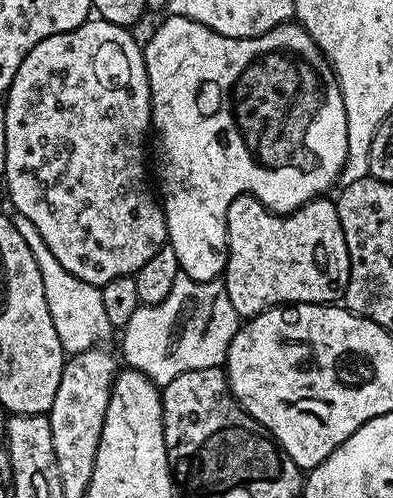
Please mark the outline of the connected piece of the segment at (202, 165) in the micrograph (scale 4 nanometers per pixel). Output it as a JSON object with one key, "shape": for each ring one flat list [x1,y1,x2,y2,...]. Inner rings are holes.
{"shape":[[169,16,166,19,150,36,149,43,146,41,143,46,147,80,151,84,151,130,154,135,161,137,161,171,158,172,157,178,155,174,155,186,159,191,161,209,165,211,165,223,169,233,167,245,175,248,182,275,196,282,215,282,225,273,225,260,229,249,227,208,231,208,231,200,241,194,249,194,252,198,259,199,274,214,290,214,303,204,328,195,329,189,338,185,347,160,347,112,343,108,343,92,333,74,332,66,325,59,325,53,296,21,285,22,281,26,271,28,271,32,263,32,254,38,232,38,183,16]]}

